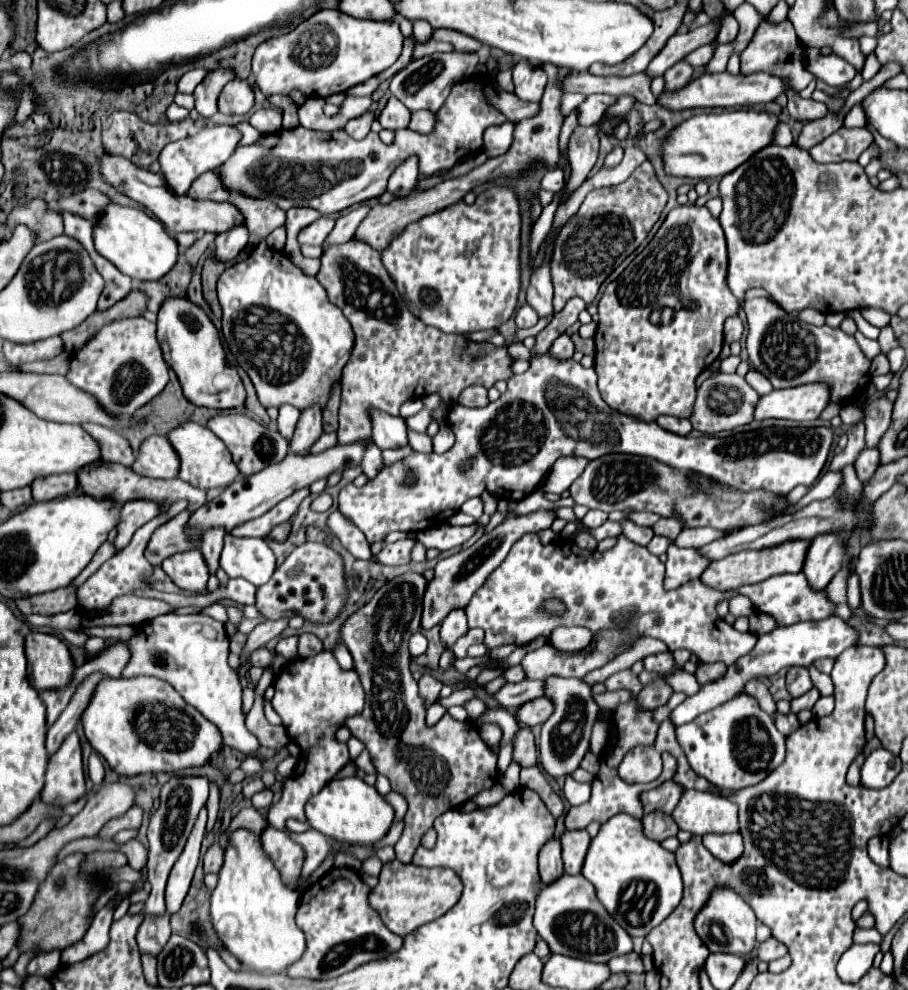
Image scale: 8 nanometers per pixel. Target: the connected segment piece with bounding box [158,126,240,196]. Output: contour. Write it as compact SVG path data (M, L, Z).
M232 126L204 128L202 132L198 132L192 138L182 138L182 140L176 140L176 142L170 142L168 146L164 146L160 156L158 156L160 172L174 194L178 194L178 196L186 194L190 184L194 182L194 178L224 164L232 156L232 152L236 150L238 142L240 142L240 134Z

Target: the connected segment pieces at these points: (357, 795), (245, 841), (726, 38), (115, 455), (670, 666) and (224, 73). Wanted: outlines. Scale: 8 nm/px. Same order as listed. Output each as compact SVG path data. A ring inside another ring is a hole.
M352 776L332 780L316 796L312 796L306 804L306 818L314 830L332 840L372 846L388 834L394 822L394 808L378 794L374 786L366 784L362 778Z
M236 830L230 836L230 844L224 850L224 866L218 874L218 886L212 892L210 898L210 916L214 930L218 938L224 942L226 950L238 958L238 962L254 972L266 972L266 974L278 974L286 972L290 964L302 958L306 950L306 938L304 932L298 930L294 918L300 906L300 894L294 890L288 890L278 870L272 866L272 860L262 852L260 838L248 830Z
M726 14L722 20L720 20L720 32L718 32L718 44L722 42L730 42L736 38L738 34L739 24L734 18L734 14Z
M84 424L84 428L88 430L88 434L92 434L100 442L104 462L122 464L122 466L132 468L132 464L136 462L136 452L132 450L132 446L126 438L120 438L118 432L108 430L100 424Z
M670 652L646 656L642 662L644 662L644 668L648 672L666 672L666 674L672 674L674 672L674 660L672 660L672 654Z
M218 66L214 70L210 70L206 74L206 78L196 86L194 90L194 100L196 100L196 112L204 118L210 118L212 114L218 112L218 96L222 92L222 88L236 80L236 72L232 68L224 68L224 66Z

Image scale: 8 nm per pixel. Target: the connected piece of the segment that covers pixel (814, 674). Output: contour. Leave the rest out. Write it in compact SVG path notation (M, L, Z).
M810 666L808 670L810 670L810 678L812 678L812 684L814 684L814 688L818 688L822 696L828 696L828 694L832 694L832 680L830 680L830 676L828 676L828 674L822 674L822 672L818 672L814 666Z

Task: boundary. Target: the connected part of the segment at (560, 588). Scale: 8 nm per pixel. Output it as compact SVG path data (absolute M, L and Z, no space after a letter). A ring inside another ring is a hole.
M524 534L510 550L510 554L506 556L506 560L486 578L486 582L482 584L482 588L472 596L470 600L470 612L468 614L468 626L478 626L486 632L484 644L494 648L498 644L508 644L508 642L516 642L516 644L524 644L530 642L538 636L550 636L550 632L560 626L560 622L572 626L588 626L594 634L600 628L608 628L612 624L624 624L630 626L630 630L638 632L638 634L646 634L652 638L658 638L664 642L668 649L672 652L686 648L692 654L698 656L698 660L702 662L716 662L716 660L724 660L726 662L726 650L710 650L710 640L712 642L720 642L720 634L712 634L712 626L718 624L718 614L716 614L716 602L720 602L722 598L732 598L734 594L744 594L752 600L754 608L760 612L768 612L772 614L780 626L788 626L796 622L796 606L804 608L804 574L780 574L774 578L768 578L766 582L760 584L752 584L752 586L742 586L734 592L718 592L718 590L710 590L708 586L704 586L700 580L692 580L676 590L666 592L663 588L663 580L665 577L665 565L658 556L650 554L648 548L628 540L624 534L618 536L618 542L614 548L606 550L606 552L598 552L598 550L582 550L576 544L572 544L572 540L556 540L550 542L548 546L544 546L540 542L540 538L536 534ZM548 600L560 600L566 606L564 614L546 614L544 604Z

